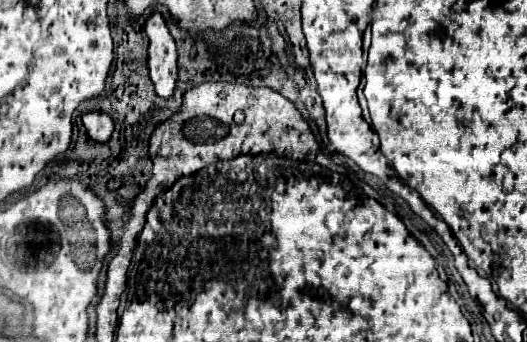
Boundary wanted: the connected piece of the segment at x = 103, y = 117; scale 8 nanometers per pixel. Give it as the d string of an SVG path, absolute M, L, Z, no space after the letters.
M90 112L90 114L84 114L82 116L82 122L84 122L84 128L88 132L88 136L96 142L108 142L112 138L112 132L114 132L114 122L108 114L100 114L100 112Z

